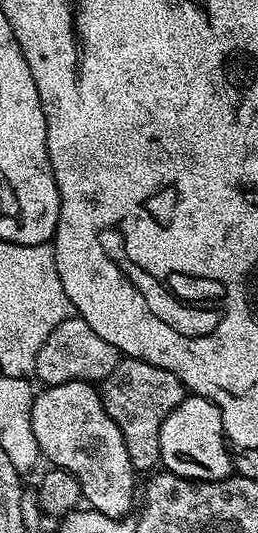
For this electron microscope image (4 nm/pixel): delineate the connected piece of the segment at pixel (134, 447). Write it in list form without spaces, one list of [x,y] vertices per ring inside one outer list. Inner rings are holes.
[[[123,357],[117,369],[102,379],[101,394],[105,413],[117,421],[117,429],[121,429],[121,437],[125,437],[125,450],[129,452],[129,461],[136,472],[154,472],[160,466],[161,425],[165,425],[165,417],[169,417],[169,413],[173,413],[185,398],[183,382],[169,373],[169,369]]]

